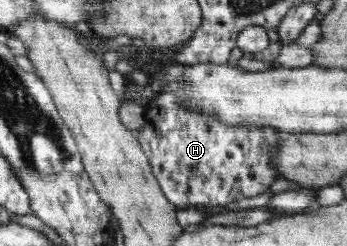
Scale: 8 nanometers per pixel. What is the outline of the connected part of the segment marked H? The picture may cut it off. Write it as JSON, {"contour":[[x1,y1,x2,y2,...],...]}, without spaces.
{"contour":[[158,95,154,96,151,100,147,101,147,107,144,110,144,123,146,126,140,128,134,132,135,137,140,142,141,148,149,159,151,170,157,177,159,187,164,192,164,195,168,198,168,201,175,207,176,210,188,209,190,207,195,208,196,205,226,205,227,203,234,203,234,201,240,201,240,199,250,199,250,197,256,197,256,195,263,194,269,191,270,186,276,179,278,179,278,172,274,171,274,167,271,167,270,160,272,151,275,150,275,146,278,145,278,141,282,141,283,138,288,136,287,133,281,132,274,128,244,128,244,127,227,127,222,123,222,120,218,119,216,115,206,115,206,112,188,112,186,108,178,107,178,104,174,101,172,95]]}

